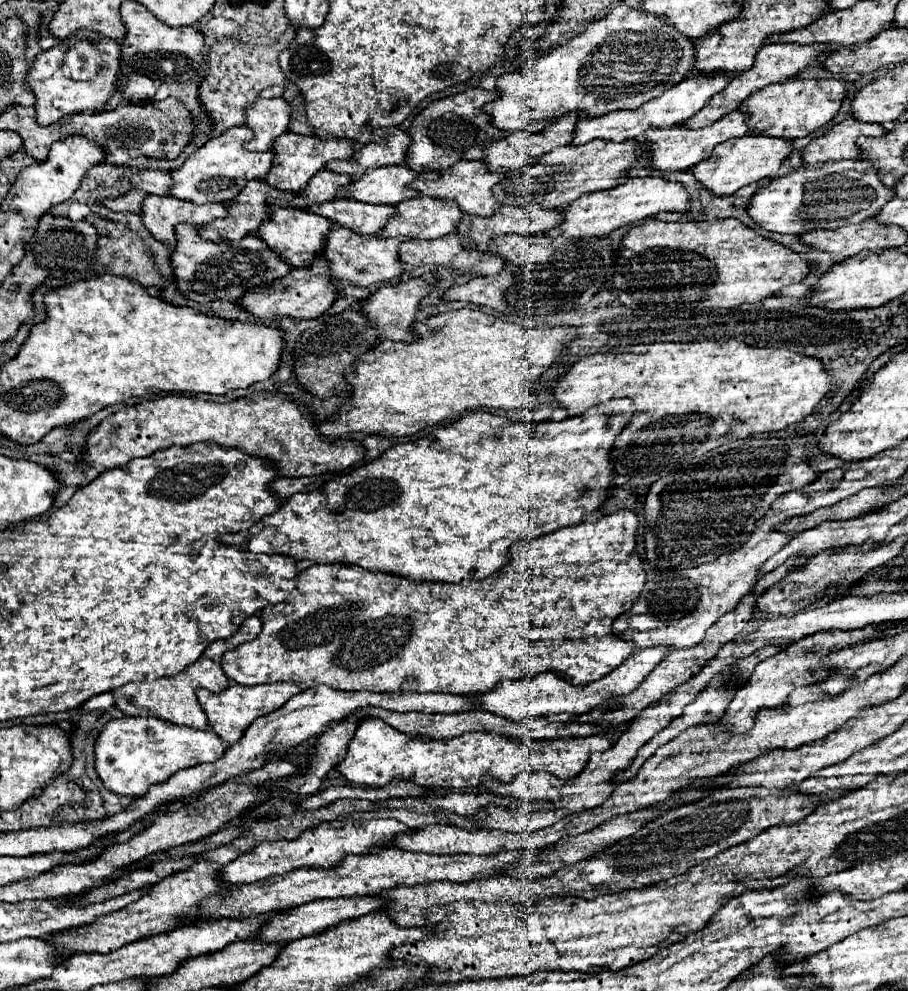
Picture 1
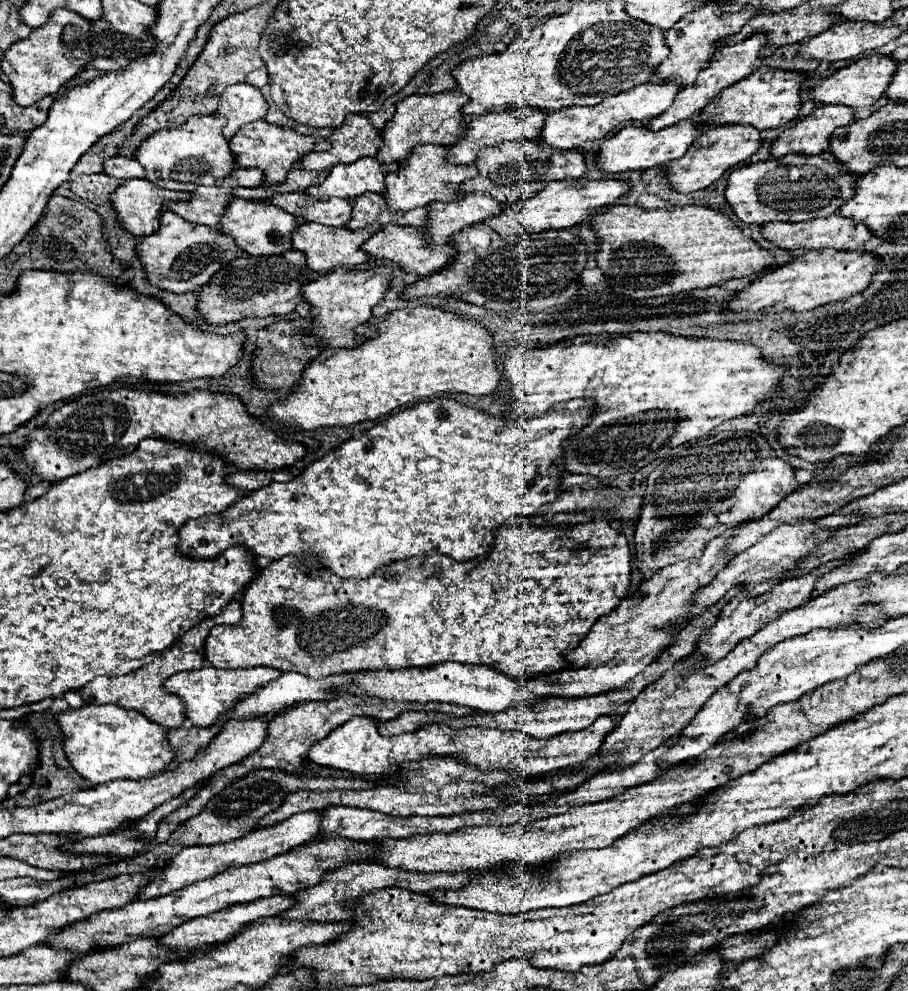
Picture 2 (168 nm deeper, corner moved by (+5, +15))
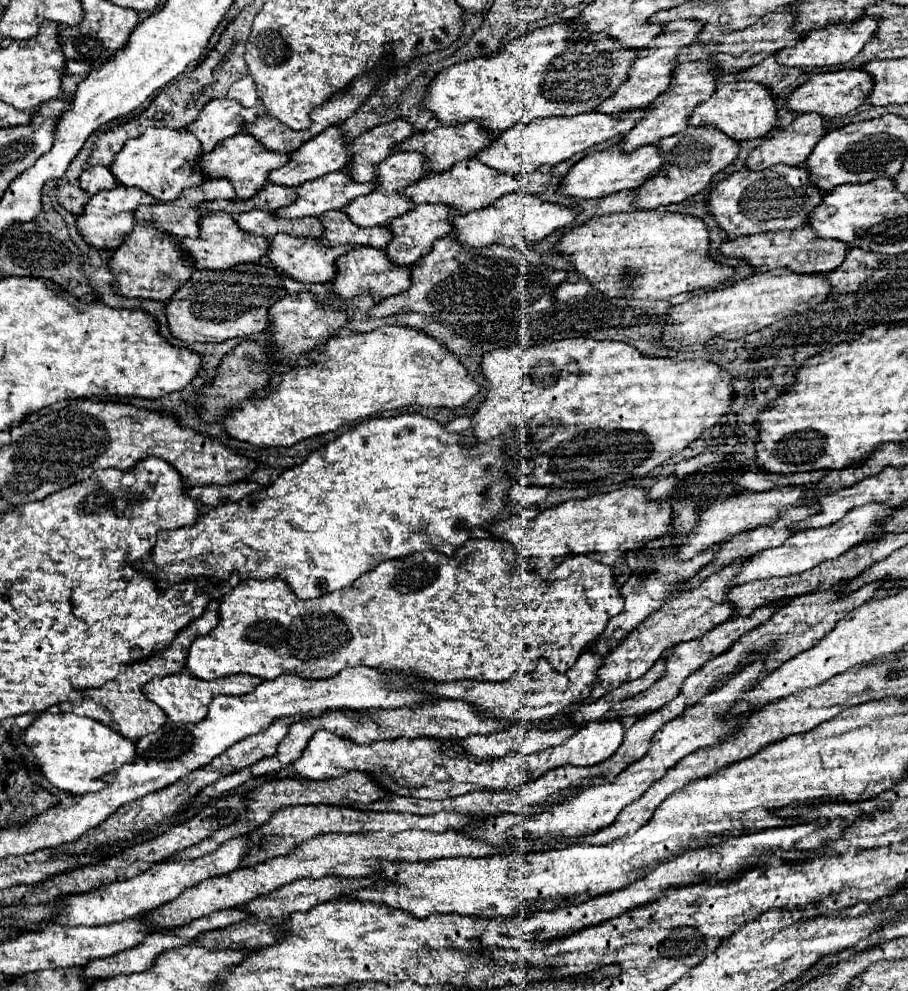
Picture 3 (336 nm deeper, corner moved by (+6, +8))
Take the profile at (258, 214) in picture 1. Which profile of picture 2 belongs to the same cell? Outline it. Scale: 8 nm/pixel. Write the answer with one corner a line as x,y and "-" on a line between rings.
232,184
224,186
202,186
198,188
188,202
166,202
166,210
176,212
184,220
192,224
204,224
216,228
220,218
230,204

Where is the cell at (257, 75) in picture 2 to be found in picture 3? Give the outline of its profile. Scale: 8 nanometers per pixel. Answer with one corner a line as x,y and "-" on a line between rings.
245,75
237,83
233,83
227,97
229,99
239,99
241,103
245,103
245,107
255,107
259,97
257,97
257,89
255,89
255,83
253,83
251,75

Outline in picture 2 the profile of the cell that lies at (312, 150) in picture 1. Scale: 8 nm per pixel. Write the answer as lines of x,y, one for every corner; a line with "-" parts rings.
256,120
252,124
242,126
236,132
236,136
230,140
230,150
232,150
236,166
262,170
264,186
274,186
286,180
290,166
298,162
298,158
302,158
304,154
314,152
314,150
328,150
328,148
330,148
328,140
318,134
298,134
292,128
272,126
272,124
266,124
264,120

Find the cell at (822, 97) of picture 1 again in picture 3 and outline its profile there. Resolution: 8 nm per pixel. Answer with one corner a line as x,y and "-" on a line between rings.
755,81
719,83
713,97
695,107
693,115
689,117
689,125
711,125
735,141
745,141
745,139
765,137
771,129
779,127
779,111
773,91
763,83
755,83

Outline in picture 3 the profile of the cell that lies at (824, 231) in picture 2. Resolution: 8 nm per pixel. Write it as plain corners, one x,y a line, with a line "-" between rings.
805,225
803,229
795,231
775,231
775,233
759,233
759,235
747,235
747,237
737,237
731,241
725,241
719,251
725,253
727,257
739,257
749,261
753,267
767,265
769,269
775,267
791,267
793,271
799,273
829,273
835,271
847,257
847,245
837,241
837,239
823,239
817,237
813,227

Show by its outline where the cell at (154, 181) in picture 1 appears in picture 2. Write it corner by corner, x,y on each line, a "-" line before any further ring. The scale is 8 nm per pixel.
112,156
104,160
104,174
118,180
130,180
130,178
144,178
144,168
134,158
126,156

